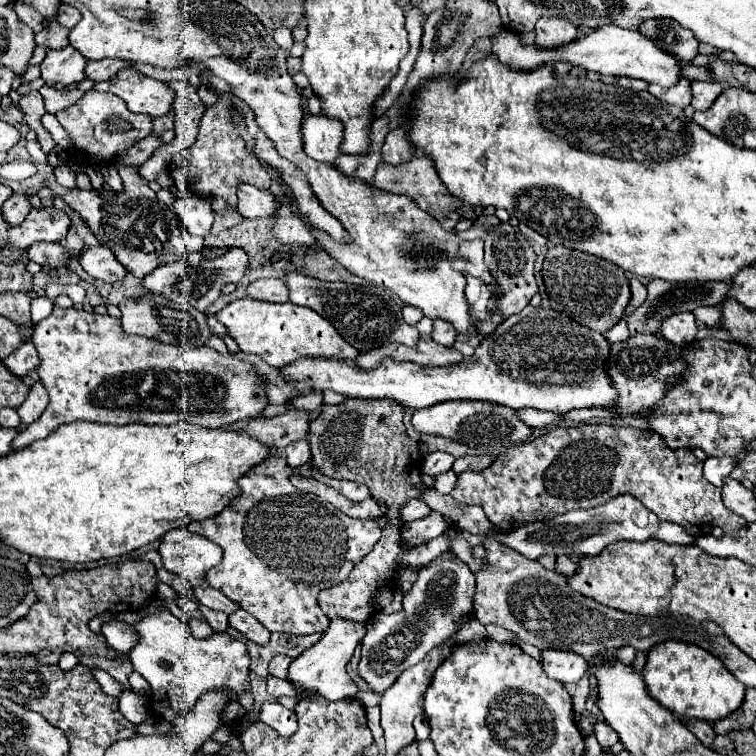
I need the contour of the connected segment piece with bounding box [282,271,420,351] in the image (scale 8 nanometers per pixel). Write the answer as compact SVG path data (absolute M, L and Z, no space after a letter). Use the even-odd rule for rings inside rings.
M290 271L284 277L284 283L290 291L290 301L294 305L310 307L324 319L332 323L332 327L358 351L370 351L370 347L384 347L386 343L402 343L406 347L416 347L420 333L416 327L410 327L402 316L402 308L392 299L386 297L380 287L362 287L342 281L320 281L316 277L302 275L300 271Z

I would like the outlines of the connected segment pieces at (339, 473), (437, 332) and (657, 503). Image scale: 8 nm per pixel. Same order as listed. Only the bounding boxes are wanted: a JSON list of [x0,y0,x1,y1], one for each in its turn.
[[310,399,422,521],[432,319,456,347],[452,425,748,537]]

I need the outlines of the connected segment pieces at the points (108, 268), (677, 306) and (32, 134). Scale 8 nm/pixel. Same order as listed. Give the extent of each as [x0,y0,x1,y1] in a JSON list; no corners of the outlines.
[[80,245,126,283],[626,279,732,335],[26,129,47,164]]

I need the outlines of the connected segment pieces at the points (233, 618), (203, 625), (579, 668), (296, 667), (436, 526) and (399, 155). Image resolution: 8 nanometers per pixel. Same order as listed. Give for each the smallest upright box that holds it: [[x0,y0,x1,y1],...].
[[228,611,270,645],[188,619,214,637],[542,651,588,683],[286,619,366,701],[402,511,450,547],[382,127,414,165]]

